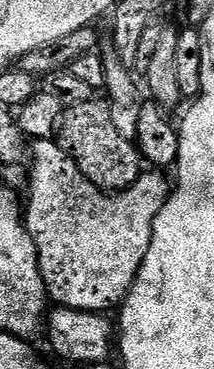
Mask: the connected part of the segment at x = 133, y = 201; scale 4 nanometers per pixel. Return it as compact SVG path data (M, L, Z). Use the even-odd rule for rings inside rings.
M36 139L31 148L31 196L25 204L25 225L33 236L38 252L38 266L52 303L69 310L111 312L122 307L135 283L152 240L152 226L171 191L170 181L157 170L140 174L129 189L116 192L100 190L88 180L65 149L54 139Z

